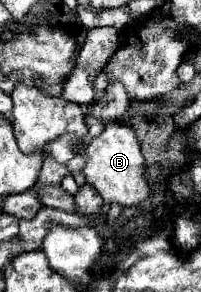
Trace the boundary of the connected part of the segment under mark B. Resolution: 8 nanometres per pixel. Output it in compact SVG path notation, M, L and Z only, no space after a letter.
M118 122L106 124L104 132L100 136L92 138L92 142L86 148L82 148L80 152L88 156L88 162L82 170L86 176L86 182L92 184L100 192L104 202L108 202L108 204L118 202L120 206L130 208L150 196L146 162L144 162L136 132L130 124L118 124Z

